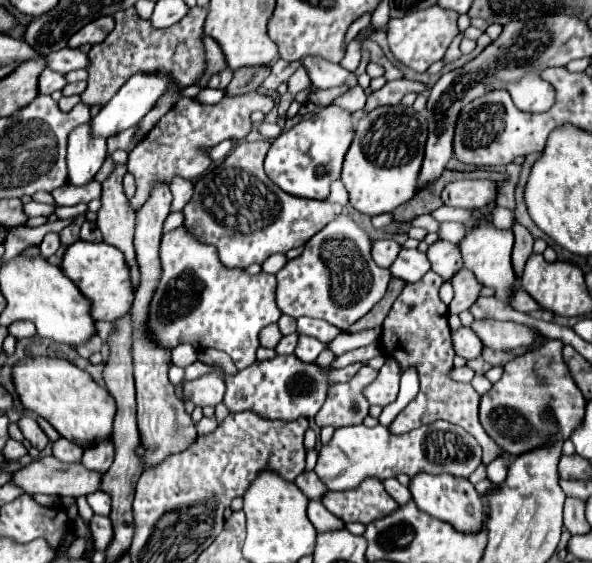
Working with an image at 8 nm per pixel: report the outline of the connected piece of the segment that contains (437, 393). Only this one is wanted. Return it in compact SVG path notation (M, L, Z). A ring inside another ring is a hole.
M430 270L422 280L414 284L406 284L402 294L396 298L388 318L382 324L382 338L380 344L384 348L384 354L398 360L402 370L408 366L416 366L420 374L420 392L414 402L410 402L390 424L390 430L394 434L406 434L418 426L430 424L438 418L458 424L474 438L484 450L484 464L492 462L498 454L500 448L496 446L494 440L488 438L488 434L482 430L478 422L478 402L480 394L470 386L470 384L460 384L452 382L448 378L448 370L452 368L452 358L454 358L454 348L452 348L452 338L450 338L450 328L448 328L448 318L446 318L446 304L440 300L438 290L444 284L444 280Z

